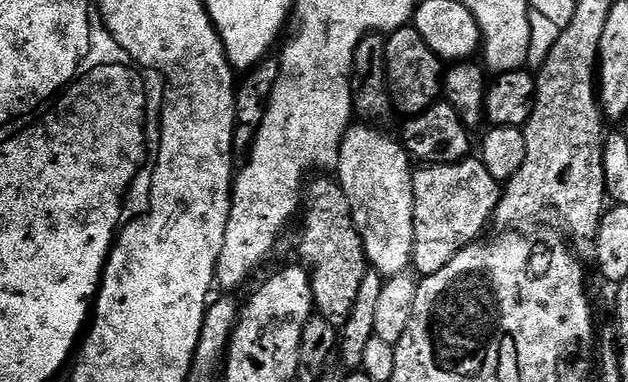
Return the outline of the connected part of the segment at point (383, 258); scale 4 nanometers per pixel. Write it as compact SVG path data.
M358 124L344 135L334 173L350 203L369 266L385 279L398 277L409 272L414 251L414 162L397 138L371 129L371 124Z

